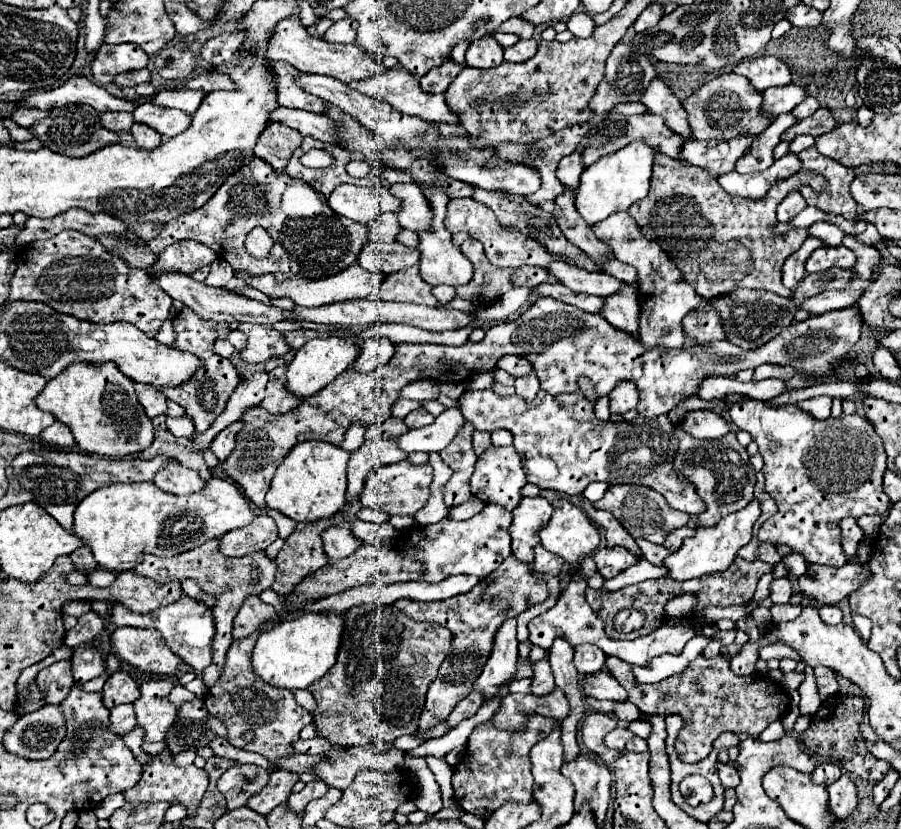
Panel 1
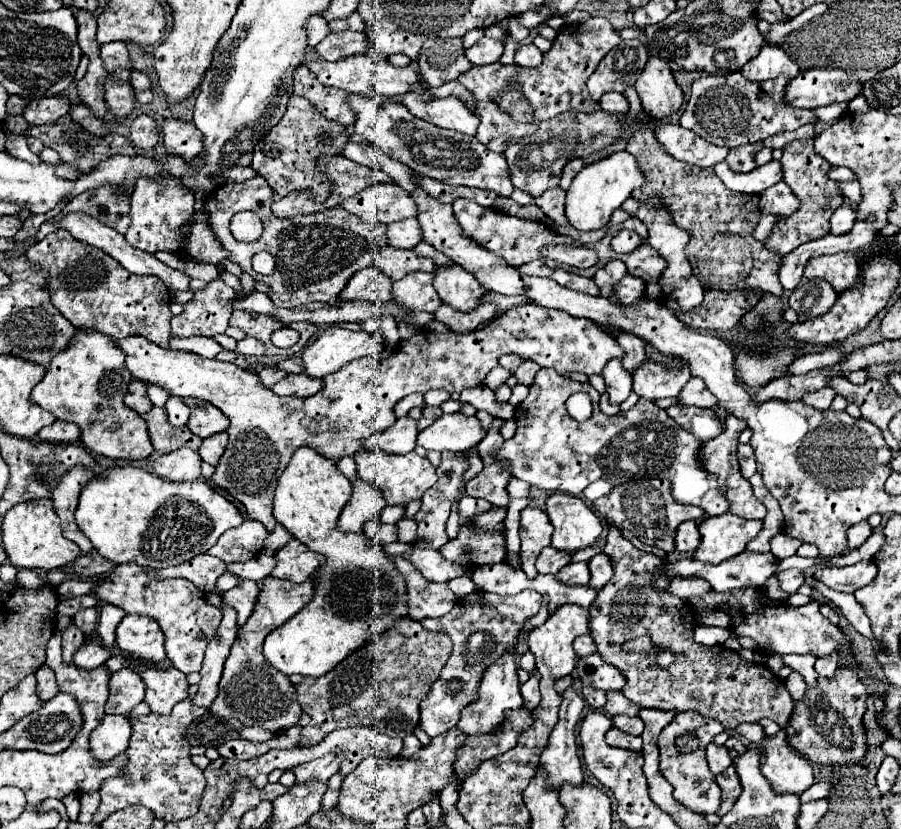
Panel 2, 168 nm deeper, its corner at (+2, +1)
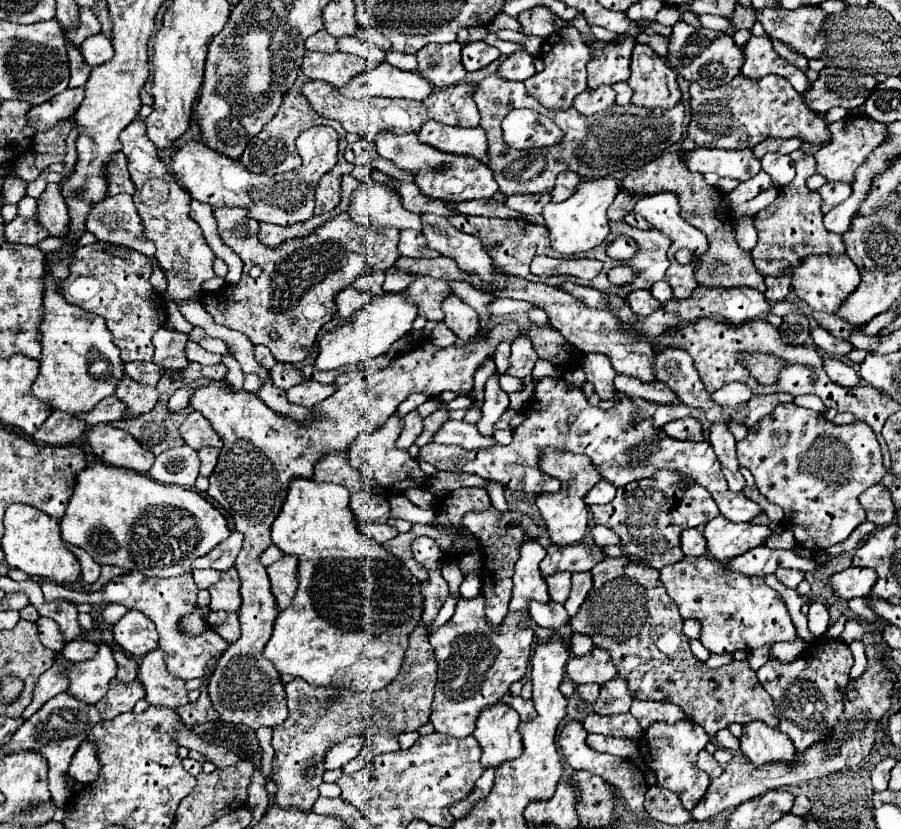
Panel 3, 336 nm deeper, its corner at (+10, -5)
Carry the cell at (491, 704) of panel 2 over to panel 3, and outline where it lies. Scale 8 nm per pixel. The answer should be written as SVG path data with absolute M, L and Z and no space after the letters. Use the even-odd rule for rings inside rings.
M497 702L489 710L481 712L473 734L481 746L483 768L497 768L503 762L511 762L521 756L523 742L517 728L519 714L507 704Z

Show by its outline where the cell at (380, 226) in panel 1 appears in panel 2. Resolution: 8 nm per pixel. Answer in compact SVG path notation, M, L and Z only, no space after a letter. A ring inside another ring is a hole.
M415 218L399 220L387 226L387 240L393 248L413 248L417 242L421 242L421 230Z

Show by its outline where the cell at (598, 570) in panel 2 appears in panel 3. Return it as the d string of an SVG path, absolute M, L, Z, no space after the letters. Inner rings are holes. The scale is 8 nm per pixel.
M581 572L581 574L573 574L573 588L571 588L571 594L567 598L567 602L563 604L567 614L569 616L575 616L579 606L583 604L587 592L591 590L593 586L593 578L591 578L591 572Z

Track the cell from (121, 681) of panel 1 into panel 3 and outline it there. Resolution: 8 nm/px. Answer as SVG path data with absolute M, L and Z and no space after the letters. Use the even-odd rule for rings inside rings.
M113 678L109 692L105 694L105 698L101 698L101 702L97 702L97 708L101 710L103 720L111 720L123 712L131 712L137 700L141 700L143 696L145 696L145 688L137 680L125 684Z

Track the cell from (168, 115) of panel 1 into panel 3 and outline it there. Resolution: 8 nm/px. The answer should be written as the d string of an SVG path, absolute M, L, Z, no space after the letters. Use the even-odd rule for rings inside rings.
M331 126L309 128L297 138L297 148L303 154L303 166L281 176L253 174L245 166L241 166L239 160L215 154L215 150L197 142L189 142L181 150L177 150L171 158L171 166L193 200L211 204L215 208L239 206L245 208L247 216L257 222L289 226L305 222L315 214L313 198L317 182L337 164L337 132Z

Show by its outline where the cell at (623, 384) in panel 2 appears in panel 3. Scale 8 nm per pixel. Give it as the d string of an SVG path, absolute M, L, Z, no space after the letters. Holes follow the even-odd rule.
M585 354L581 368L585 370L587 380L595 386L595 392L601 400L613 400L617 396L617 390L613 386L615 370L605 354Z

